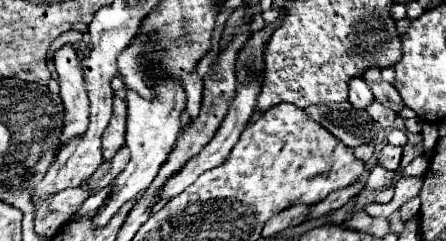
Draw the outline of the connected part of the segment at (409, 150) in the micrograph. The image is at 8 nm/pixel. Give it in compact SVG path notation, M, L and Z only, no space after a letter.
M409 134L409 144L403 146L403 156L396 174L402 174L403 168L411 162L411 158L417 158L423 152L425 152L423 150L423 136L421 134Z

